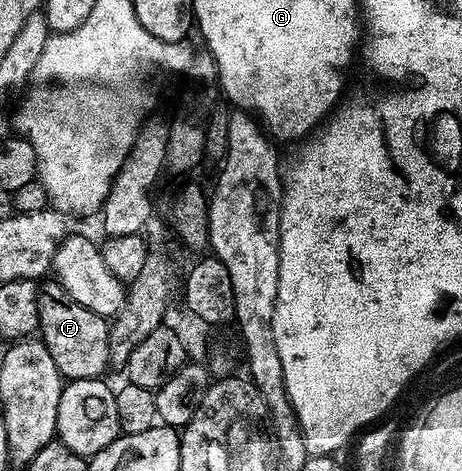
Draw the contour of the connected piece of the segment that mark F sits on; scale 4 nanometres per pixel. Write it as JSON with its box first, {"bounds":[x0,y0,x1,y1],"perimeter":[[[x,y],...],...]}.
{"bounds":[34,279,109,381],"perimeter":[[[55,279],[43,282],[40,294],[34,297],[36,303],[36,323],[38,336],[46,343],[46,351],[50,351],[50,359],[54,359],[54,367],[58,367],[61,378],[68,381],[103,378],[104,368],[109,368],[108,359],[108,327],[109,322],[99,317],[94,311],[82,307],[82,303],[74,303],[70,295]]]}

